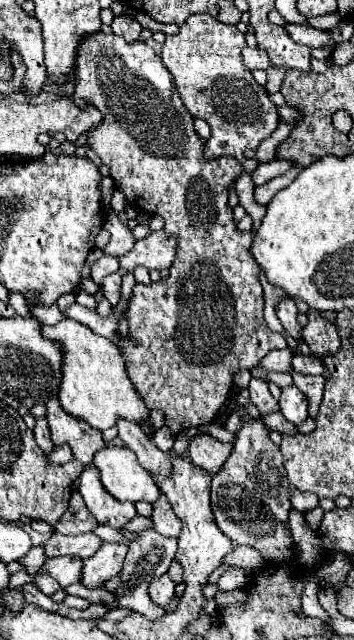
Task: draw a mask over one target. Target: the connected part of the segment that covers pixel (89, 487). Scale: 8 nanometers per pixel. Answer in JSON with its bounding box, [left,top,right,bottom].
[78,464,136,528]

